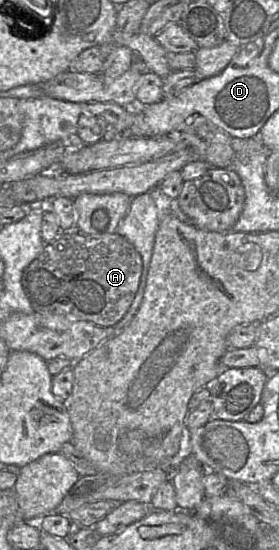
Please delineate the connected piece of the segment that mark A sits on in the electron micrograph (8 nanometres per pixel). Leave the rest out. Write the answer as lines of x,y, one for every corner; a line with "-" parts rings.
65,231
64,233
60,233
54,241
45,244
42,253
35,260
33,260
24,270
22,284
23,289
28,299
30,300
33,310
35,312
52,313
63,315
75,320
90,321
93,324
101,327
114,327
127,313
135,298
136,292
140,284
142,269
143,263
141,255
127,239
117,233
104,234
100,236
90,236
83,234
80,231

